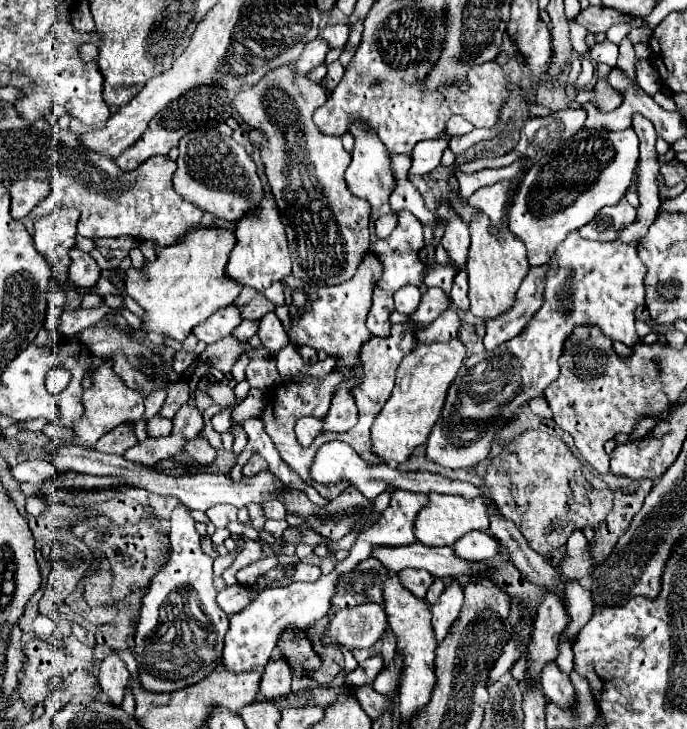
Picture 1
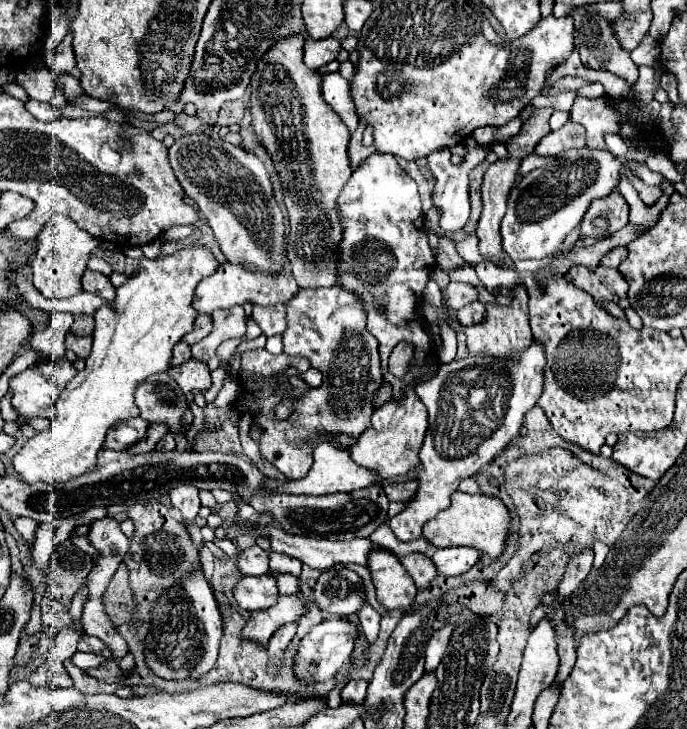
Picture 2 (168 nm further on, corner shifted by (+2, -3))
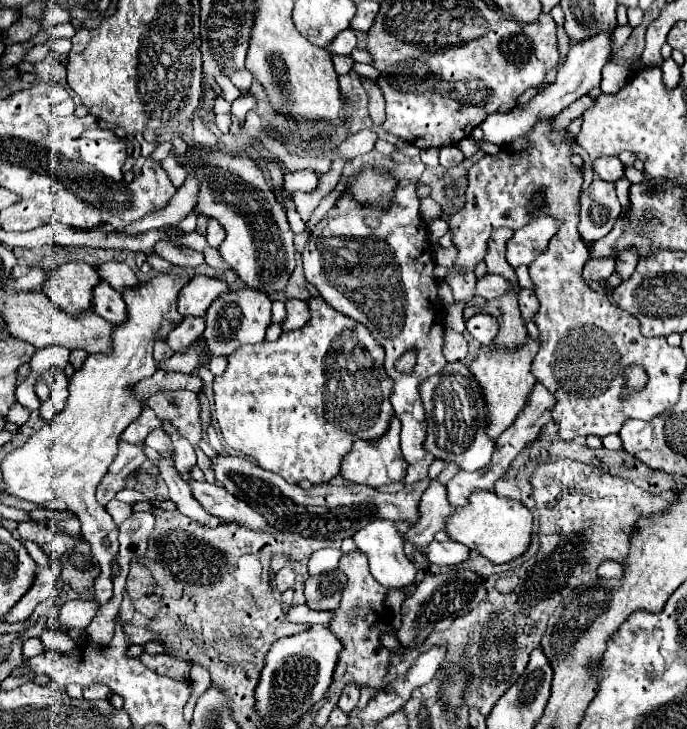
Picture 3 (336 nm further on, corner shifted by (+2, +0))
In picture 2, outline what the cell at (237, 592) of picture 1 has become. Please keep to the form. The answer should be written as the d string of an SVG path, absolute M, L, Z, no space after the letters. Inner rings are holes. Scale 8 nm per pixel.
M271 575L243 577L233 589L233 597L235 597L239 609L245 609L245 611L267 609L275 603L277 595L279 595L277 583Z

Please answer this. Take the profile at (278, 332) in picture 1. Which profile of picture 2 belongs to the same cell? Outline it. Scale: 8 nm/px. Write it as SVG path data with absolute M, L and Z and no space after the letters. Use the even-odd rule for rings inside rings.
M277 303L275 307L257 307L257 305L253 305L251 317L261 327L265 337L281 335L285 331L285 327L287 327L287 323L285 323L285 307L281 303Z

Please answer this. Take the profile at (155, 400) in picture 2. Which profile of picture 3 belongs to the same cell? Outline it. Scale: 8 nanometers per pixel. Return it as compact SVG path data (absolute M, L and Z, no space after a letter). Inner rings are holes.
M157 392L147 400L147 406L151 406L161 420L169 420L173 426L177 426L179 434L185 436L195 448L199 448L203 438L203 424L199 396L195 392Z

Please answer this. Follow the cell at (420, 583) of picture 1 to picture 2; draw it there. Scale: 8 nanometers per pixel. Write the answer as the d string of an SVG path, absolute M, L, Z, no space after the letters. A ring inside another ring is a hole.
M411 553L407 557L401 559L403 567L407 569L407 573L411 575L411 579L415 581L417 589L423 591L429 587L429 583L435 579L437 569L433 565L433 561L429 557L425 557L423 553Z

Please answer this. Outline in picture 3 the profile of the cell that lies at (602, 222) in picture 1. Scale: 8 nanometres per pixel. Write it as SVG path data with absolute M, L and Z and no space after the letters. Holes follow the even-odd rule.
M595 178L589 188L581 192L581 238L585 242L595 242L609 234L619 212L621 204L615 194L615 184Z

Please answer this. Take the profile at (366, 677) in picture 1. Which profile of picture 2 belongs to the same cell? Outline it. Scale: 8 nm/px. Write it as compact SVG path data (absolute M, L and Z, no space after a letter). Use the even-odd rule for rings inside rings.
M359 679L359 681L349 681L343 689L341 689L341 697L345 703L363 703L365 701L365 691L367 691L369 681Z

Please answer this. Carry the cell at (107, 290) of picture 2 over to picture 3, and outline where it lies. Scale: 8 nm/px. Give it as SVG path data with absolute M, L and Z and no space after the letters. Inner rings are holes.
M101 282L93 292L93 312L103 316L111 326L119 326L127 320L127 306L123 296L113 290L107 282Z

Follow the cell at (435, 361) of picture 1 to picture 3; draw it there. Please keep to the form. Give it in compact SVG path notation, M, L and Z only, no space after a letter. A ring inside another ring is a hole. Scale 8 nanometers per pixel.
M397 416L391 418L391 426L387 434L379 440L359 440L353 444L353 450L343 458L341 462L341 476L351 484L361 484L369 488L379 488L391 482L401 482L407 472L407 462L403 460L401 448L399 448L399 420Z

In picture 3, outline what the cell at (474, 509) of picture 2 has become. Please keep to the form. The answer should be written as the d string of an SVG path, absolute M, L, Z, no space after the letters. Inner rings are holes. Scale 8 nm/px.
M479 490L471 494L467 506L453 510L453 516L449 518L445 530L453 540L477 550L491 562L505 564L527 552L533 536L533 514L517 500L501 498L495 492Z

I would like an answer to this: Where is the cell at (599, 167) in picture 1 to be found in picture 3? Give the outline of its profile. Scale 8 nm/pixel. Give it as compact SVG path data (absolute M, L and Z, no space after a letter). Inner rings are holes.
M535 216L535 220L515 232L507 242L507 262L517 268L531 264L539 254L545 252L551 236L557 232L557 222L551 216Z

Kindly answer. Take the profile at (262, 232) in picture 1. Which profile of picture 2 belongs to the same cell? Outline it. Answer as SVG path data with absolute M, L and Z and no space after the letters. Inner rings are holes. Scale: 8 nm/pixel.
M225 261L211 277L203 279L197 285L195 291L195 309L199 313L211 313L215 309L229 309L233 305L245 305L245 303L257 303L257 305L275 305L279 301L287 301L297 293L297 283L289 271L289 267L283 267L283 271L259 271L251 269L247 265L237 265L231 261Z

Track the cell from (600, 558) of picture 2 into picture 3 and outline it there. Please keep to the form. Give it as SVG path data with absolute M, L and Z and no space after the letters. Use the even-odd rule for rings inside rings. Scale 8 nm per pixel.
M605 560L597 569L597 574L604 578L619 579L623 574L623 566L614 560Z

